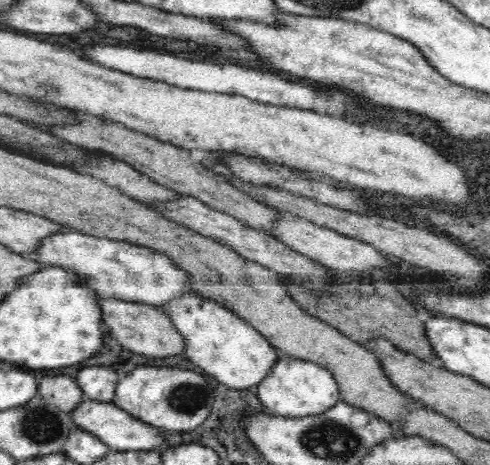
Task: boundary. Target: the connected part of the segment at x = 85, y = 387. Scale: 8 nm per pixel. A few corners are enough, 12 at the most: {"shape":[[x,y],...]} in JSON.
{"shape":[[106,366],[78,374],[85,399],[112,403],[118,374]]}

